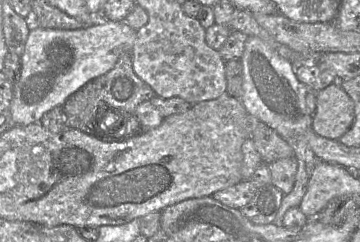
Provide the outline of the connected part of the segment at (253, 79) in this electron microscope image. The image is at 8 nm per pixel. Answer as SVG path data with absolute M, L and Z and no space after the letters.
M248 36L240 61L243 68L240 99L245 110L274 129L293 148L294 156L298 162L294 187L290 193L284 195L276 219L272 222L282 225L287 210L300 205L307 191L312 171L318 162L303 136L306 131L312 130L312 116L306 107L306 95L309 88L298 80L294 64L281 57L271 45L259 37Z

